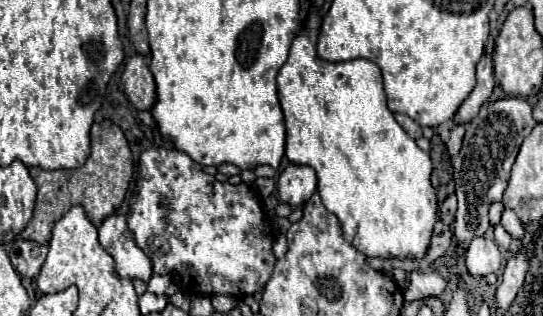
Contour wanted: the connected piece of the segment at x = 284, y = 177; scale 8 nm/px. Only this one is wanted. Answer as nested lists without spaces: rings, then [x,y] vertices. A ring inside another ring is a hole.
[[[289,164],[277,180],[279,198],[291,208],[303,206],[315,194],[315,190],[317,190],[317,174],[309,166]]]

